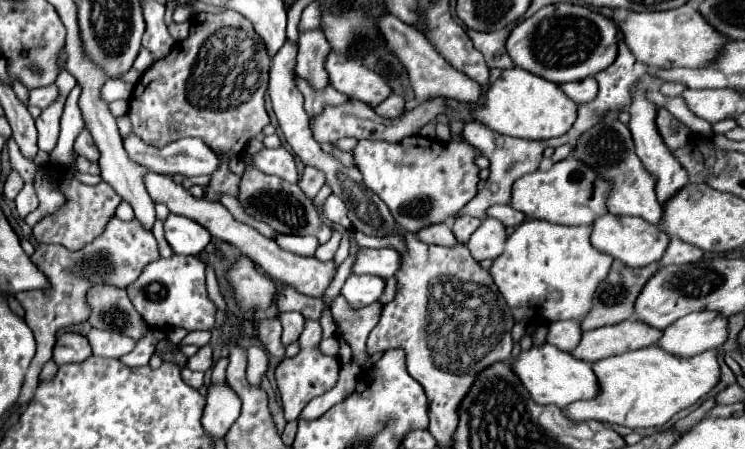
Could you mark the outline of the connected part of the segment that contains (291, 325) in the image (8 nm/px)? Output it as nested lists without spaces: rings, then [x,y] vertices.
[[[279,313],[277,315],[281,325],[283,325],[283,345],[291,345],[293,341],[299,339],[301,331],[303,331],[303,315],[301,313]]]

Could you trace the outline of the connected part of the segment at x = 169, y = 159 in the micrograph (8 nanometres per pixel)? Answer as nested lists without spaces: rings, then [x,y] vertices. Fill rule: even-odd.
[[[129,133],[127,137],[123,137],[123,147],[129,155],[131,161],[135,161],[137,165],[147,167],[149,171],[155,173],[163,173],[163,175],[185,175],[185,177],[193,177],[193,175],[211,175],[211,171],[215,171],[215,167],[219,167],[219,159],[215,157],[213,151],[209,151],[209,147],[197,139],[197,137],[187,137],[187,139],[179,139],[175,143],[169,143],[163,149],[151,147],[147,143],[143,143],[135,133]]]

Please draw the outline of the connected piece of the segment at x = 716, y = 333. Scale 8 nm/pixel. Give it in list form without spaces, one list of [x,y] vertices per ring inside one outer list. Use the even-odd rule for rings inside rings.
[[[695,311],[677,319],[665,329],[659,347],[675,355],[697,355],[707,349],[723,347],[729,339],[729,317],[717,311]]]

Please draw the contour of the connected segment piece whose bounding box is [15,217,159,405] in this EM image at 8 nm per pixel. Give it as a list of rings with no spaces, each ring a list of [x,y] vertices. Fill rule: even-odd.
[[[117,217],[111,219],[111,223],[103,231],[103,235],[99,235],[99,239],[95,239],[81,251],[65,251],[65,247],[43,245],[43,243],[37,247],[31,261],[41,269],[41,273],[45,273],[45,277],[49,281],[49,289],[47,291],[23,291],[23,293],[15,295],[15,299],[25,309],[25,323],[29,323],[29,327],[37,339],[37,353],[27,369],[17,405],[25,405],[31,401],[35,387],[39,383],[39,373],[41,373],[43,365],[51,359],[51,345],[55,341],[57,331],[87,319],[87,315],[89,315],[87,303],[85,303],[87,289],[93,287],[95,283],[111,283],[111,285],[125,289],[139,277],[139,271],[147,263],[157,261],[157,259],[159,259],[157,241],[151,231],[143,231],[143,227],[139,227],[137,219],[133,219],[129,223],[125,223]]]

